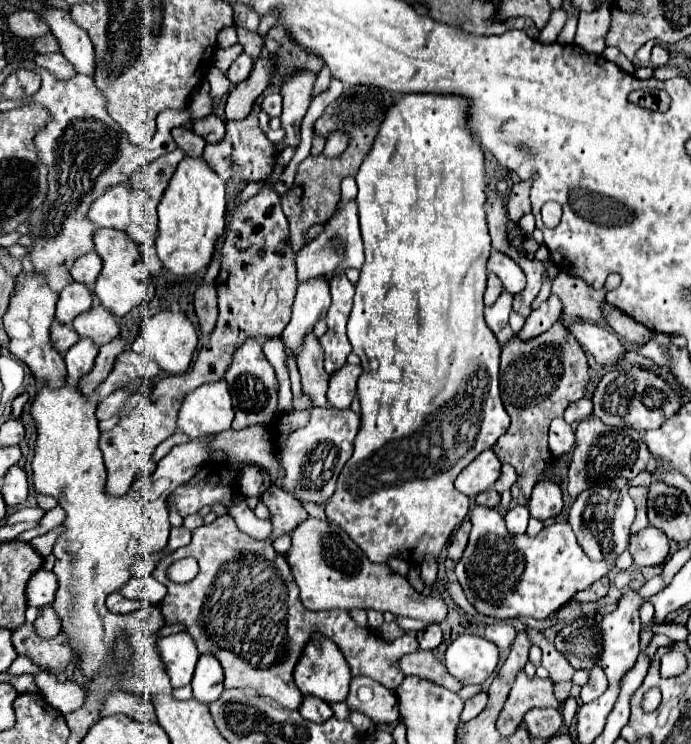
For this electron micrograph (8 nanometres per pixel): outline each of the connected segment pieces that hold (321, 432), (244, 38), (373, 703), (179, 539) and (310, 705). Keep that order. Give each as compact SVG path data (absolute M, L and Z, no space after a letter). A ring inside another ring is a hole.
M313 407L309 423L293 431L287 437L285 447L279 449L279 467L285 473L283 489L301 503L321 505L323 501L327 501L335 491L335 481L343 465L353 455L353 439L359 431L359 425L361 425L361 419L351 409Z
M237 27L237 37L239 37L239 43L243 45L243 51L249 57L257 59L263 55L263 39L259 37L257 31L247 31L243 27Z
M353 677L349 685L349 695L347 695L347 705L349 709L361 711L367 717L371 717L375 723L393 723L399 719L399 703L395 691L383 687L381 683L375 683L369 677ZM359 687L371 687L373 689L373 699L367 703L361 703L357 699L357 689Z
M171 527L171 535L169 535L169 543L167 543L167 547L165 547L163 551L159 551L159 553L151 553L151 557L153 557L151 569L153 569L153 565L159 563L161 557L165 557L165 555L177 551L179 547L187 545L189 541L191 541L191 531L189 531L187 527Z
M305 695L303 697L303 703L299 707L299 713L303 715L303 719L313 721L313 723L323 723L325 719L329 719L333 715L331 707L323 699L315 699L311 695Z

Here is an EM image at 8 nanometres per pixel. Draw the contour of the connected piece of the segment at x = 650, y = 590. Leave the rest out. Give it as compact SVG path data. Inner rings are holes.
M659 573L659 575L655 575L653 579L649 579L649 581L640 588L639 594L641 597L648 600L651 596L655 595L655 593L659 593L659 591L663 589L663 585L665 585L665 581L663 581L663 573Z

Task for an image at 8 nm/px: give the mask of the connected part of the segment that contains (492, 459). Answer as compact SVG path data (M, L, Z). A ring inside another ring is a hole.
M483 451L475 463L469 463L459 477L455 479L455 487L467 497L475 497L481 491L487 491L501 475L501 463L493 451Z

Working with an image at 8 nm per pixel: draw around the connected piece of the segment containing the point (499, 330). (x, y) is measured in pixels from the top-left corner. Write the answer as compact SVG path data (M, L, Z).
M503 293L497 303L493 307L487 307L485 309L485 319L487 319L487 325L491 327L491 331L495 333L497 341L501 345L505 345L515 333L511 331L509 327L509 313L511 313L511 301L513 301L513 295L511 293Z

